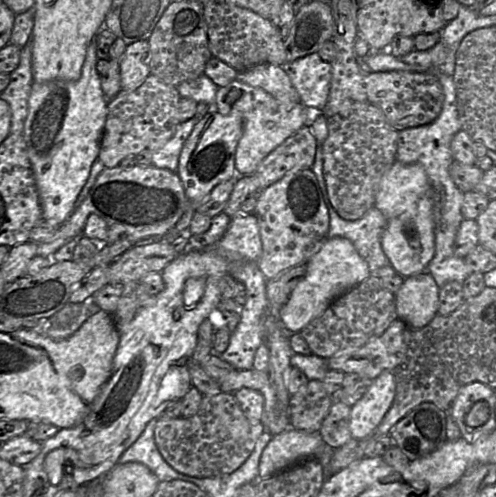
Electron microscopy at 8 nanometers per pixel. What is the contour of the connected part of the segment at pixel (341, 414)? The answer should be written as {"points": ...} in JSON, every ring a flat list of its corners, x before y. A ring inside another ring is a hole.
{"points":[[333,402,324,418,319,434,323,441,336,449,352,437,349,429,351,407,343,402]]}

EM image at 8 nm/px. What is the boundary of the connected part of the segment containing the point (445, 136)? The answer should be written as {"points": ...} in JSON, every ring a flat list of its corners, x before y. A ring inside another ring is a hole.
{"points":[[371,51,363,60,373,72,409,71,431,73,437,77,442,86,444,100,440,114,434,121,428,124,399,131,396,160,403,164,421,164,432,188,435,254,428,264,426,271,432,275,438,288,451,281,463,283,473,271,465,264,463,258,457,257,454,253,455,237,460,223,464,219,461,213,464,194,455,185,449,171,454,161,451,141,453,136,461,130,453,76,446,75,435,69,404,63,392,54,385,54,381,51]]}

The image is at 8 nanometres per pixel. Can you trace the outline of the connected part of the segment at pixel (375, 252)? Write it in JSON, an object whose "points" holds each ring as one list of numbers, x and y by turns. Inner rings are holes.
{"points":[[317,144,315,161,311,169,317,177,325,205,329,212,329,237,344,237,350,240,357,252,367,262,372,275,381,267,390,265,389,259,381,245,381,239,387,226,387,220,384,214,375,206,371,207,367,213,358,220,345,220,339,216,328,197,323,172,322,145,323,144]]}

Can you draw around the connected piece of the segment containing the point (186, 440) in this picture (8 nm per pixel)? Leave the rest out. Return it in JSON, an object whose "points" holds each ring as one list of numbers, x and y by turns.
{"points":[[220,392,203,396,199,411,192,417,172,418,162,414,157,418,154,439,163,459,177,472,197,478,219,477,238,469,250,456,256,442,264,432,259,420,249,420,243,413,234,393]]}

